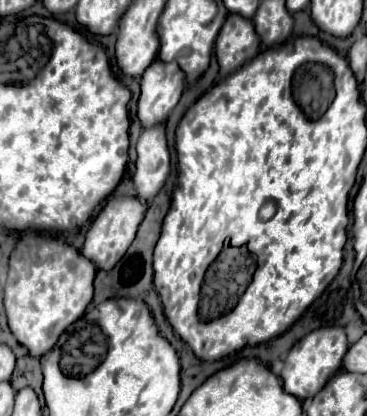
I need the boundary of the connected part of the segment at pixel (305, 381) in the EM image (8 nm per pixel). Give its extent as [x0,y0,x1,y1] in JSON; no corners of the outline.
[281,325,349,399]

